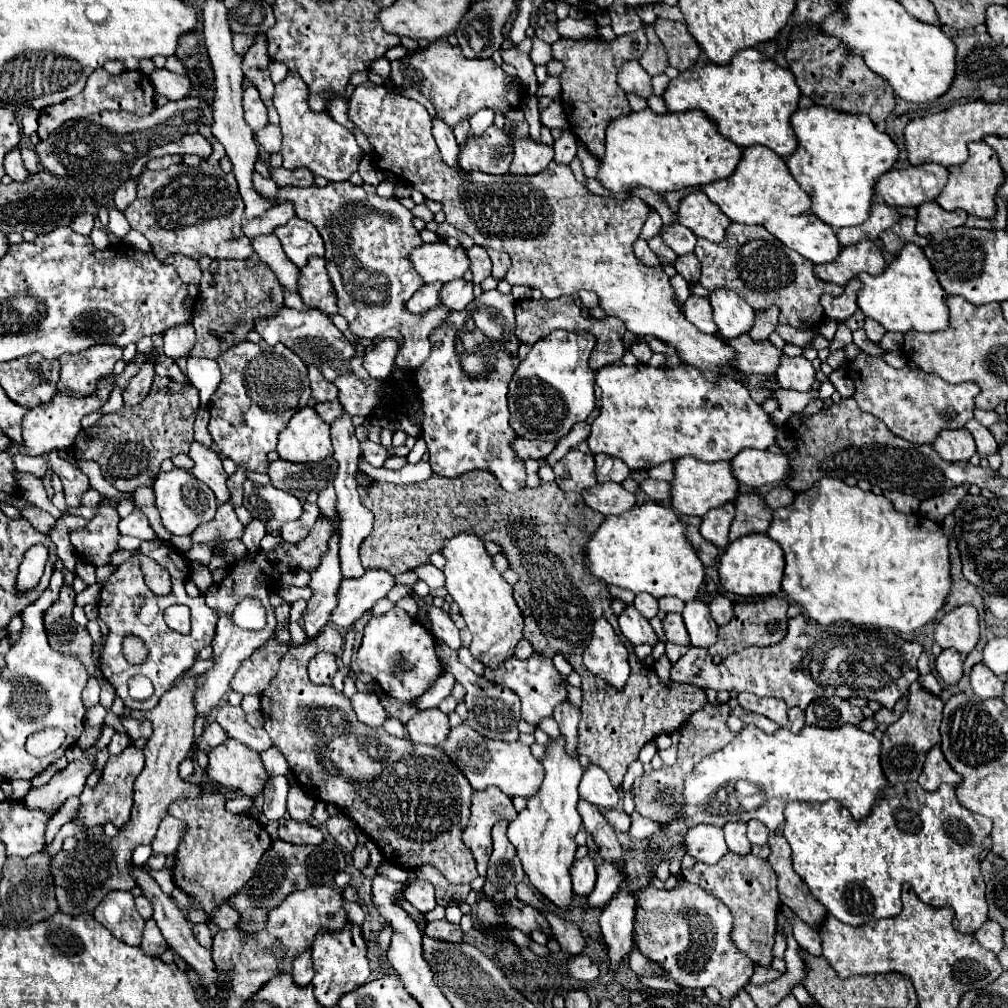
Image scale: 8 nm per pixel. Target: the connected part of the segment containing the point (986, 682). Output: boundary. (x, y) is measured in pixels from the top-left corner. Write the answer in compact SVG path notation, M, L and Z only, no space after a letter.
M975 664L971 670L971 688L983 700L999 698L1003 694L1003 680L995 676L985 664Z

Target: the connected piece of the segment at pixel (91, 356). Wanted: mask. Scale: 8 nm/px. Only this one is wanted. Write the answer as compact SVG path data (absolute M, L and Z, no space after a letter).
M97 344L85 352L61 356L61 378L57 388L69 390L79 398L89 396L95 392L95 384L113 370L121 356L123 350L115 344Z

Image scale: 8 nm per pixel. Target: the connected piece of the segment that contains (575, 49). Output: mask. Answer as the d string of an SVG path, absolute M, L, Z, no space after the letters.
M641 28L633 34L617 36L611 42L601 38L587 38L587 40L565 38L565 46L551 46L551 50L553 50L553 58L563 62L565 66L559 78L561 78L561 98L563 98L567 122L571 126L569 130L585 148L589 148L589 152L597 160L601 160L601 156L605 154L607 126L613 120L631 112L627 94L617 84L617 74L625 62L639 60L641 54L647 50L645 32Z

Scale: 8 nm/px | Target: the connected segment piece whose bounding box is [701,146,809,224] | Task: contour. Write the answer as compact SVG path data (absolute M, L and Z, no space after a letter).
M761 146L745 148L737 170L729 178L707 184L701 190L723 210L727 218L741 224L765 224L765 220L777 210L787 214L809 212L809 194L793 180L787 162L773 150Z

